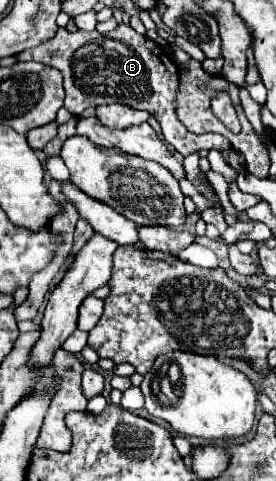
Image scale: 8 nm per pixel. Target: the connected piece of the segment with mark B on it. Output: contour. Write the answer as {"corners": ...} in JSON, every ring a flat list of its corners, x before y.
{"corners":[[118,24,118,28,108,34,100,34,96,30,78,30,70,34,66,28,60,28,52,40,18,54,18,58,36,60,62,72,66,90,64,108,74,116,80,116,80,112,86,108,96,108,100,104,124,104,150,112,158,120,164,140,172,144,182,156,202,148,216,148,219,151,230,148,230,142,220,134,184,132,184,124,180,124,176,118,172,104,178,90,178,64,166,48,158,46,146,36,140,36,128,24]]}

